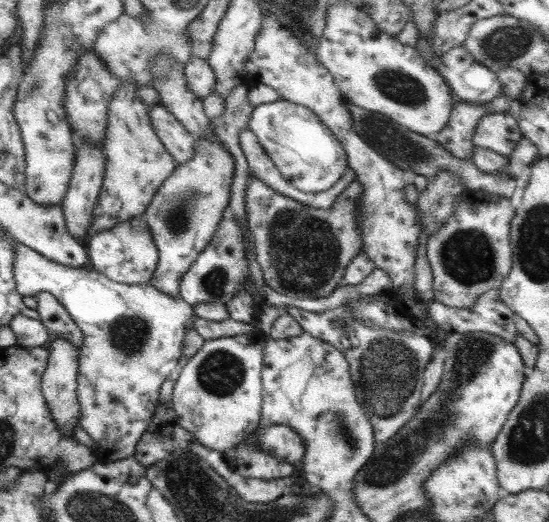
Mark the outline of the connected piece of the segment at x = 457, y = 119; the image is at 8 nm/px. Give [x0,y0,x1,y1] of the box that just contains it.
[431,93,515,159]

